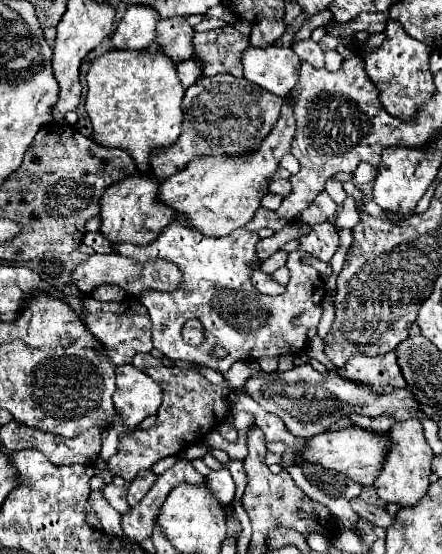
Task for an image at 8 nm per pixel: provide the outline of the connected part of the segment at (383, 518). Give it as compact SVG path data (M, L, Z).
M359 497L351 499L349 503L351 503L351 507L353 507L353 511L355 511L357 515L361 515L361 517L367 519L367 521L371 521L373 525L379 525L379 527L385 527L385 529L387 529L387 527L393 523L393 517L391 517L385 509L379 509L379 507L375 507L375 505L369 505L369 503L365 503L365 501L359 501Z

